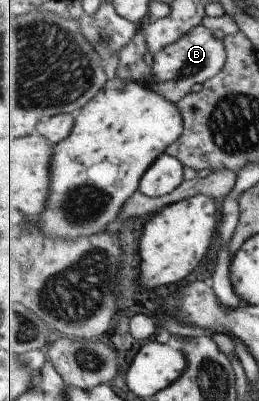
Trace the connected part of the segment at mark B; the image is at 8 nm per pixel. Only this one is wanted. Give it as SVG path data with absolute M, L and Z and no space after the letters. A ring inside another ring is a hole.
M197 26L171 45L161 48L153 57L151 73L154 80L149 83L151 88L161 91L162 96L178 104L185 96L191 94L193 85L204 84L208 79L215 77L223 69L227 54L223 39L215 39L212 32L203 26Z

